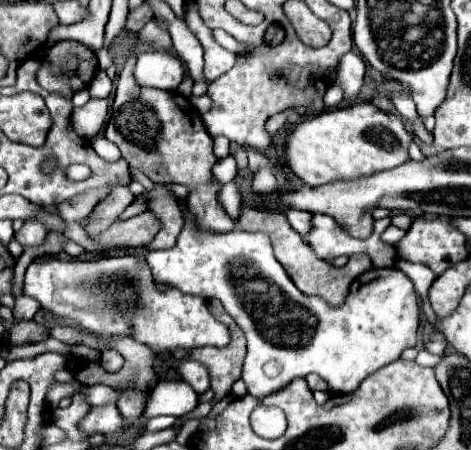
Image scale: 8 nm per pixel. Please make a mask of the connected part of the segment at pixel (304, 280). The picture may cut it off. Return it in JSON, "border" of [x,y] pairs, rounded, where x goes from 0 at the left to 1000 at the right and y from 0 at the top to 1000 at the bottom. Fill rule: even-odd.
{"border":[[[514,462],[510,480],[501,489],[505,511],[527,511],[527,516],[561,516],[573,524],[577,547],[582,547],[582,569],[586,578],[603,591],[620,627],[637,649],[650,658],[679,658],[688,662],[701,680],[722,680],[730,667],[718,667],[718,644],[739,636],[760,609],[777,604],[790,596],[786,569],[781,564],[752,564],[743,569],[743,582],[730,596],[705,596],[688,578],[671,573],[658,547],[645,538],[645,529],[611,498],[607,480],[594,471],[569,471],[569,467],[548,467],[548,462]]]}

